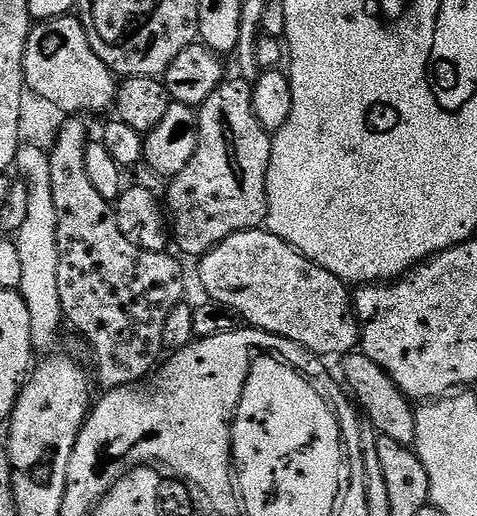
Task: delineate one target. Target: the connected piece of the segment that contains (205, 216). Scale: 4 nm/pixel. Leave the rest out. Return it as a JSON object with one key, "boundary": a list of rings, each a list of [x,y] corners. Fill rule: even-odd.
{"boundary":[[[227,78],[219,88],[212,90],[210,97],[197,109],[200,138],[196,154],[192,154],[192,162],[188,162],[188,166],[184,166],[180,174],[172,177],[164,192],[164,204],[168,209],[169,223],[172,225],[172,240],[173,243],[174,240],[178,243],[179,253],[187,252],[188,255],[194,256],[193,258],[201,258],[232,234],[252,232],[265,225],[268,214],[266,179],[272,136],[254,117],[253,93],[251,81]]]}

